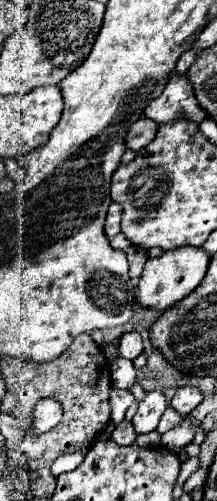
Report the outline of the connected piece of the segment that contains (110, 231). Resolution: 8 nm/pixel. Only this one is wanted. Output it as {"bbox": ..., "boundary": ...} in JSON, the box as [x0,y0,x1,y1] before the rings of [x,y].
{"bbox":[105,202,121,238],"boundary":[[[113,202],[109,206],[109,212],[107,212],[107,220],[105,220],[105,234],[109,238],[117,236],[121,230],[119,230],[119,222],[121,222],[121,206],[117,202]]]}

